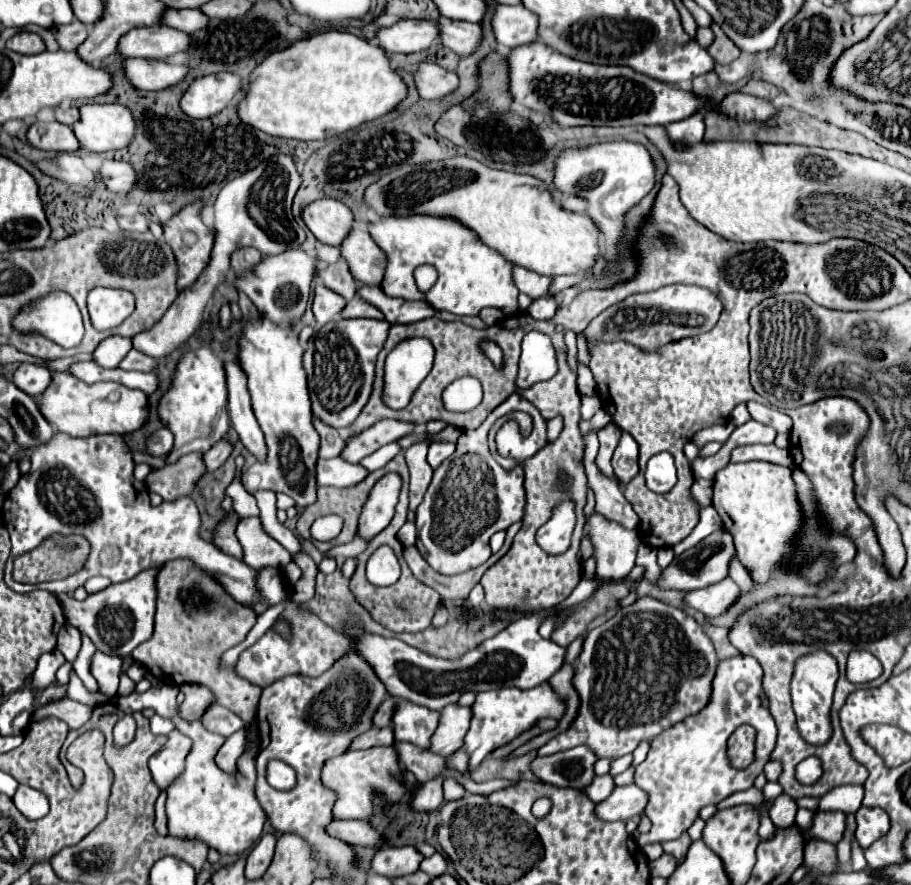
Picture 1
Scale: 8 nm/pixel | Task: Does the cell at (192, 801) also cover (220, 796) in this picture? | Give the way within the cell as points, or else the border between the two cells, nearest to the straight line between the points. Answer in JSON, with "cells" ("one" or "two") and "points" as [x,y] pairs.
{"cells":"one","points":[[206,799]]}

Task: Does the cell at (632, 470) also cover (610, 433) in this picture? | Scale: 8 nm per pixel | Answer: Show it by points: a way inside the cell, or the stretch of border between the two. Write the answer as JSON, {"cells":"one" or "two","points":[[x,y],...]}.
{"cells":"two","points":[[619,483],[618,477],[614,474],[614,467],[611,461],[623,432]]}

